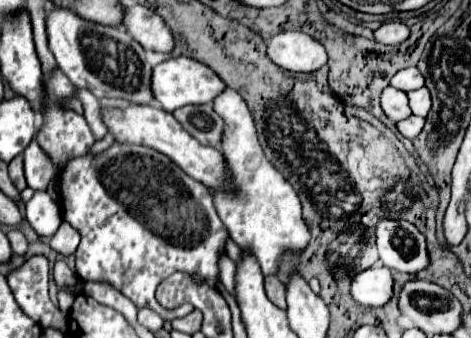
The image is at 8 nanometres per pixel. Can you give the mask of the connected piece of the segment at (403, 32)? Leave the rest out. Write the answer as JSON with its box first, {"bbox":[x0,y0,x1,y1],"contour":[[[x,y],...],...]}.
{"bbox":[375,22,409,44],"contour":[[[389,22],[383,24],[379,30],[375,30],[375,40],[381,44],[401,44],[409,38],[409,28],[401,22]]]}

